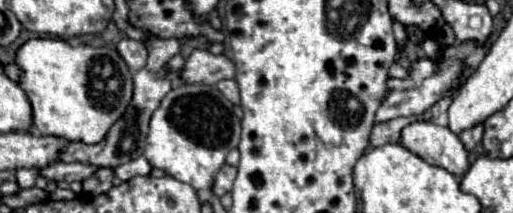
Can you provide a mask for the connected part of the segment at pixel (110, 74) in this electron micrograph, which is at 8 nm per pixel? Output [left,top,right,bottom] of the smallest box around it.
[17,40,131,144]

